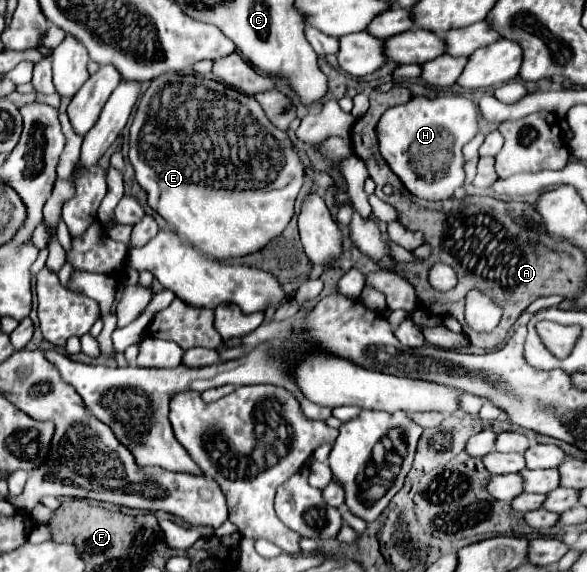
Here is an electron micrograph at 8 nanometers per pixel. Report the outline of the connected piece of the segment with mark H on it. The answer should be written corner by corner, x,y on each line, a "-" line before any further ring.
438,95
438,97
412,97
406,105
390,107
380,123
378,123
378,143
380,153
390,165
390,169
400,177
404,187
426,201
442,201
452,197
454,189
464,183
464,161
462,161
462,147
476,135
478,131
478,107
462,97
462,95

